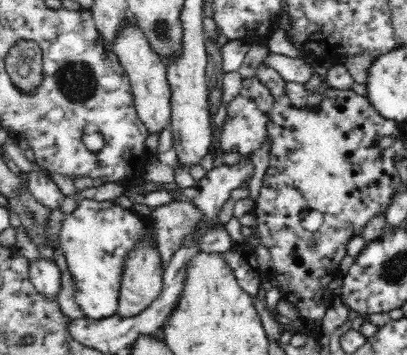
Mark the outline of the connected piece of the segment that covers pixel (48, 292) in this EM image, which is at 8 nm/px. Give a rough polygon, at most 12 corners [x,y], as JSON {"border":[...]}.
{"border":[[43,255],[31,261],[33,286],[56,300],[60,275],[56,263]]}

